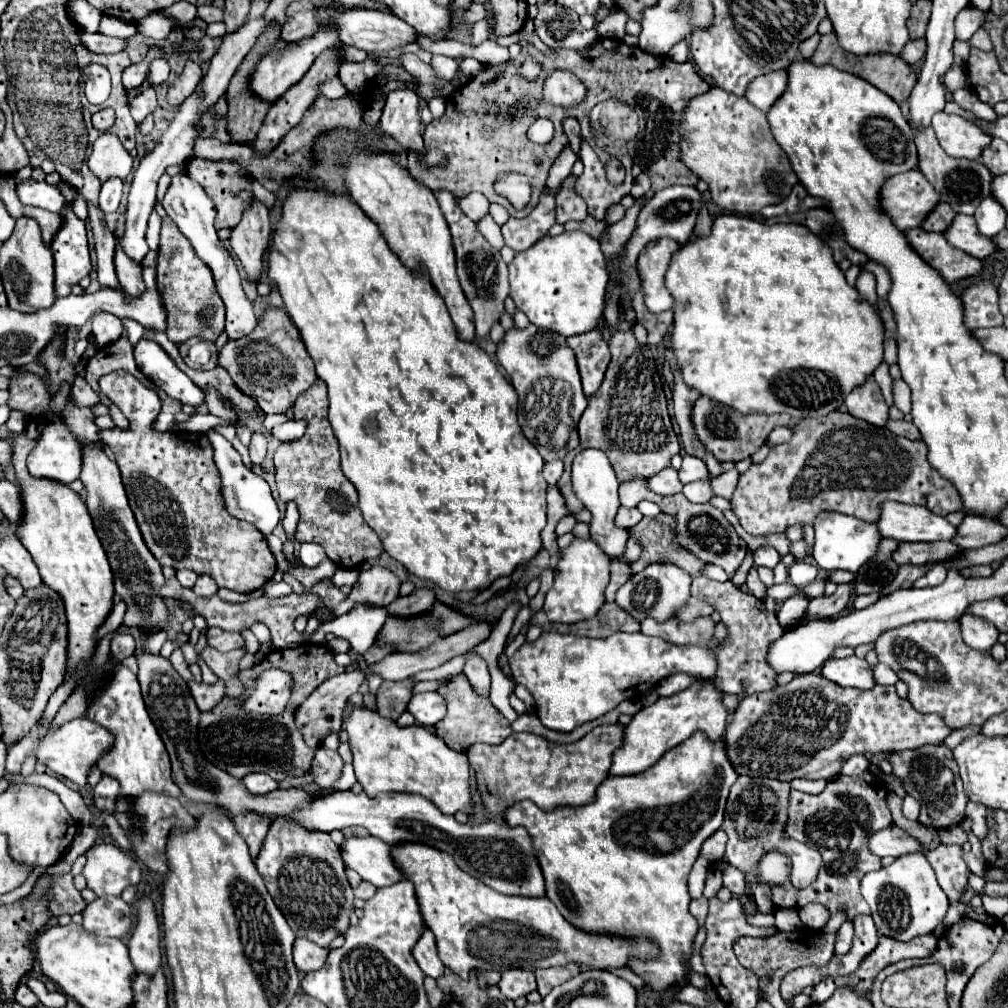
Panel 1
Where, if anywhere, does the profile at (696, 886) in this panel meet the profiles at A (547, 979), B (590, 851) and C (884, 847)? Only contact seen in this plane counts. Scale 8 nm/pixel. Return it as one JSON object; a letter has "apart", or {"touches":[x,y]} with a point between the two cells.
{"A":"apart","B":{"touches":[688,876]},"C":"apart"}

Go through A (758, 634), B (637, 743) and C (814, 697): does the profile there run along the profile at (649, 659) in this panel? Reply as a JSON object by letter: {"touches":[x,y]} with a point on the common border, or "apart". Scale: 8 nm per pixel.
{"A":{"touches":[720,645]},"B":{"touches":[706,678]},"C":"apart"}

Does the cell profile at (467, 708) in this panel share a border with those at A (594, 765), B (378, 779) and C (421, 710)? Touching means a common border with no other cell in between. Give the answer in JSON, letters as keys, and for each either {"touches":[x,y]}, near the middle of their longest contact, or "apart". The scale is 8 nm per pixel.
{"A":{"touches":[488,743]},"B":{"touches":[446,743]},"C":{"touches":[445,706]}}

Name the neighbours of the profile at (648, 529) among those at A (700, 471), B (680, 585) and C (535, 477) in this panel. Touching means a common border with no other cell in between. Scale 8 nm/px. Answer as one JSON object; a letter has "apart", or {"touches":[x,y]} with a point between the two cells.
{"A":"apart","B":{"touches":[665,561]},"C":"apart"}

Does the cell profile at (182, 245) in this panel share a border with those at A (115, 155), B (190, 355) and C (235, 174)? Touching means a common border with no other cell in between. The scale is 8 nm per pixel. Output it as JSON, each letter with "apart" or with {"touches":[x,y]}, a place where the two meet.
{"A":"apart","B":{"touches":[196,337]},"C":"apart"}

